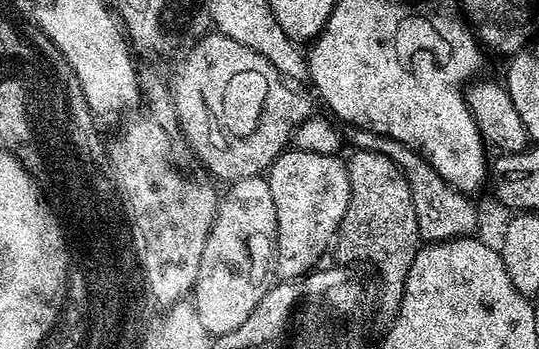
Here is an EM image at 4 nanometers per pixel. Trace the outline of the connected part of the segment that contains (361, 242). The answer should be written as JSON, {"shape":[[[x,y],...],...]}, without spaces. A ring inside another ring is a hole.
{"shape":[[[362,149],[350,152],[350,154],[350,157],[347,157],[347,164],[349,167],[349,186],[351,187],[351,195],[349,196],[349,202],[347,203],[347,211],[341,220],[341,226],[337,228],[335,253],[337,249],[337,257],[341,260],[338,262],[353,263],[349,261],[366,261],[367,264],[374,265],[374,267],[377,268],[377,273],[381,276],[381,317],[383,319],[382,322],[388,323],[396,317],[397,312],[399,311],[401,300],[403,299],[403,291],[405,290],[405,284],[407,283],[407,275],[411,271],[411,263],[415,263],[415,255],[417,254],[419,242],[421,241],[419,223],[415,223],[415,203],[411,203],[411,191],[409,190],[407,179],[399,171],[399,167],[395,167],[395,163],[391,163],[391,159],[387,159],[375,151],[363,151]]]}

